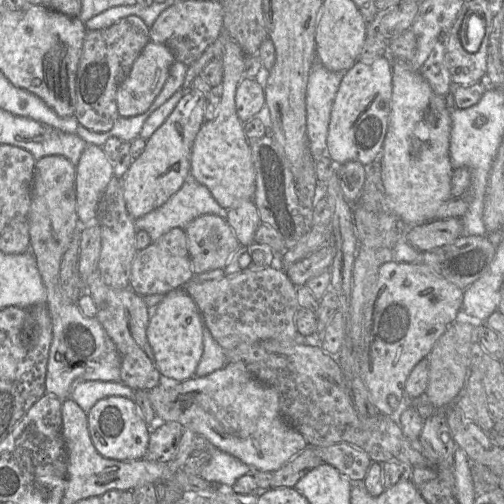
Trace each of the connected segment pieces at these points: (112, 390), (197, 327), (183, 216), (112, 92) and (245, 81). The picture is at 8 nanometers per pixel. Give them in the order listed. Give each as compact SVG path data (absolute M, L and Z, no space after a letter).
M87 380L78 381L72 387L69 397L88 415L98 400L109 396L123 396L134 401L134 390L121 382Z
M184 288L167 293L149 319L147 338L163 378L184 381L193 376L203 354L204 323L201 313Z
M189 174L181 189L166 203L135 220L135 232L144 230L155 242L171 229L185 229L190 222L205 214L217 215L224 220L228 215L209 189Z
M135 15L126 16L104 29L86 31L77 69L74 114L81 126L96 133L112 129L120 117L116 101L117 88L150 41L149 34L149 27Z
M243 78L237 86L235 107L238 118L246 123L265 105L264 88L254 78Z

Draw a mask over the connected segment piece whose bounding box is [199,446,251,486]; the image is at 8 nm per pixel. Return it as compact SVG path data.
M209 446L211 458L200 472L200 477L210 484L233 486L238 478L247 475L251 468L238 458L214 447Z

